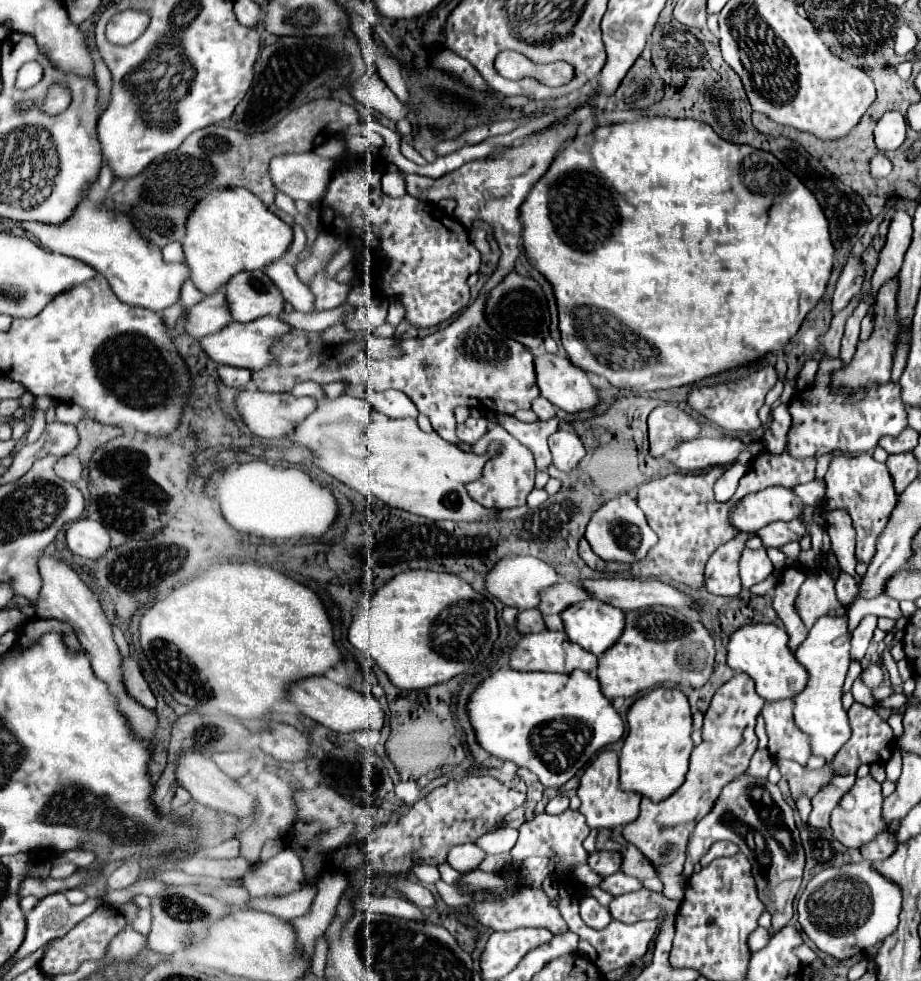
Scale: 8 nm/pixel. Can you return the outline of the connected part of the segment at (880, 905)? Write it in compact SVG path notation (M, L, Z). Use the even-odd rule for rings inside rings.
M868 861L848 863L842 867L828 867L812 877L806 885L800 901L798 901L798 921L802 931L810 937L810 941L826 955L836 961L844 961L856 955L862 955L870 947L882 943L888 935L892 935L898 927L898 915L902 911L902 889L892 879L878 873Z

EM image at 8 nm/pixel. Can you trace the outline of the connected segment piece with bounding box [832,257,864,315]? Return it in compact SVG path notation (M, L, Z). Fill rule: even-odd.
M850 257L832 297L832 315L836 315L840 309L848 305L848 301L854 297L854 291L860 291L862 281L864 281L864 267L862 263L858 263L858 257Z

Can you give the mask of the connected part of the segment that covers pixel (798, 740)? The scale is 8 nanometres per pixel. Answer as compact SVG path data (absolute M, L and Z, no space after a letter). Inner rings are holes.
M784 699L782 703L766 703L762 709L762 717L766 721L768 735L768 751L774 759L792 759L800 765L806 765L810 751L810 741L798 727L794 727L792 719L794 701Z

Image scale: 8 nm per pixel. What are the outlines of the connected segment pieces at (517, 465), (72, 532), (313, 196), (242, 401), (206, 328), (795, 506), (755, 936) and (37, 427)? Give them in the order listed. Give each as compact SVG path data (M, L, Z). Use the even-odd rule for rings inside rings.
M494 425L490 427L490 431L478 441L472 445L472 453L486 453L488 445L492 441L500 441L502 443L502 451L500 455L492 457L486 467L484 467L484 473L482 473L482 479L470 483L468 491L470 491L470 497L478 503L482 503L484 507L498 507L498 509L508 509L508 507L522 507L526 505L526 497L528 493L534 489L534 475L536 475L536 467L534 467L534 457L532 457L532 451L522 445L518 439L514 439L504 427L500 425Z
M78 519L68 527L66 543L74 555L96 561L108 553L110 535L102 523L94 523L92 519Z
M312 151L306 155L280 155L278 159L272 159L270 163L270 179L274 187L282 193L286 193L292 199L302 199L306 203L320 203L328 183L334 173L334 161L332 159L322 159L314 155Z
M244 389L238 395L236 405L238 405L242 419L246 421L246 425L250 427L250 431L254 435L264 437L264 439L284 439L284 437L290 437L290 433L296 429L296 425L302 419L306 419L306 415L316 411L318 401L314 397L294 397L290 393L266 395L266 393L256 391L256 389Z
M222 291L204 297L194 307L186 309L186 331L194 339L202 339L224 329L232 321L232 313L228 309L226 295Z
M766 487L758 493L746 495L732 511L732 523L740 531L758 531L772 521L788 521L788 517L802 517L804 503L786 487Z
M758 927L758 931L754 931L748 939L752 951L760 951L762 947L768 945L768 941L770 941L770 929L764 929L764 927Z
M42 411L36 412L31 429L27 433L27 443L34 443L38 440L40 435L44 432L46 426L46 413Z

